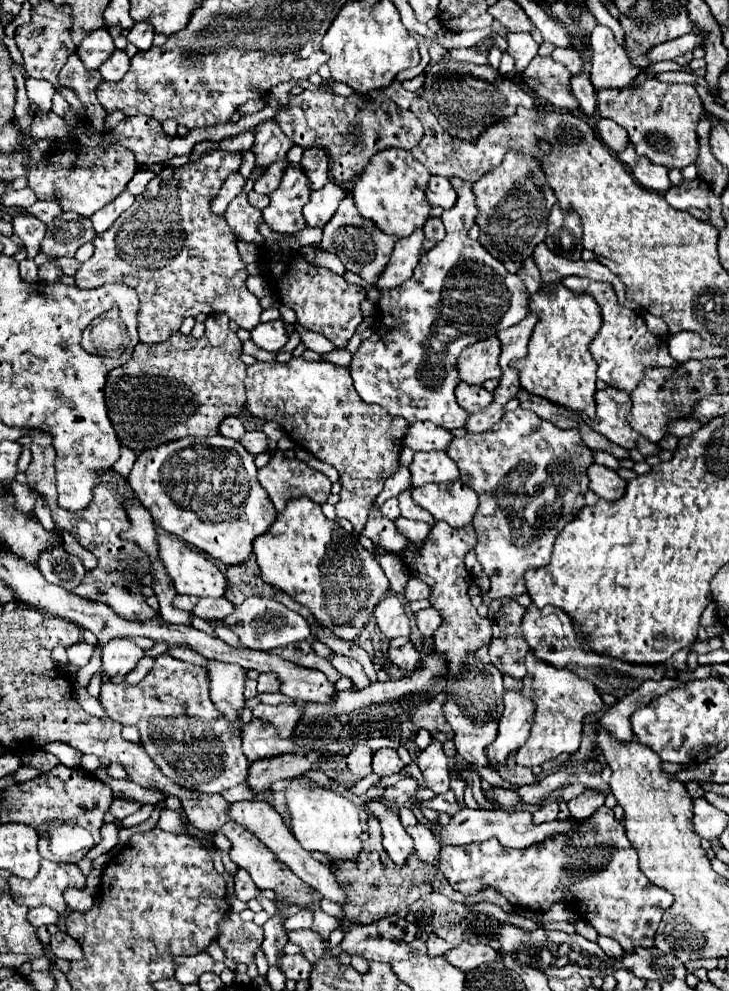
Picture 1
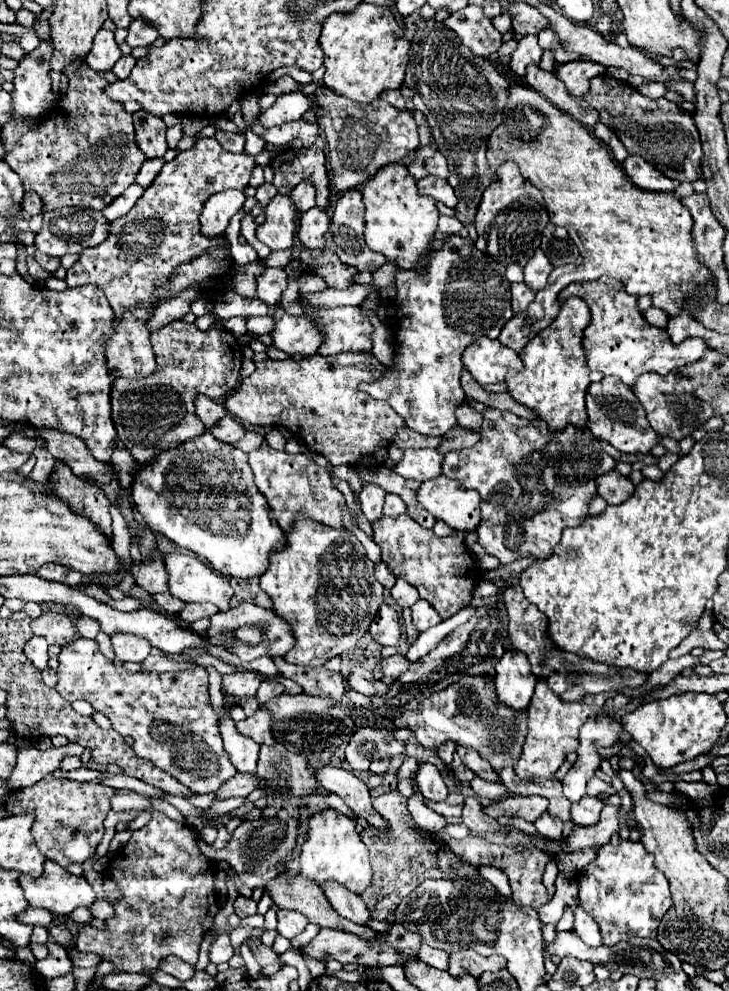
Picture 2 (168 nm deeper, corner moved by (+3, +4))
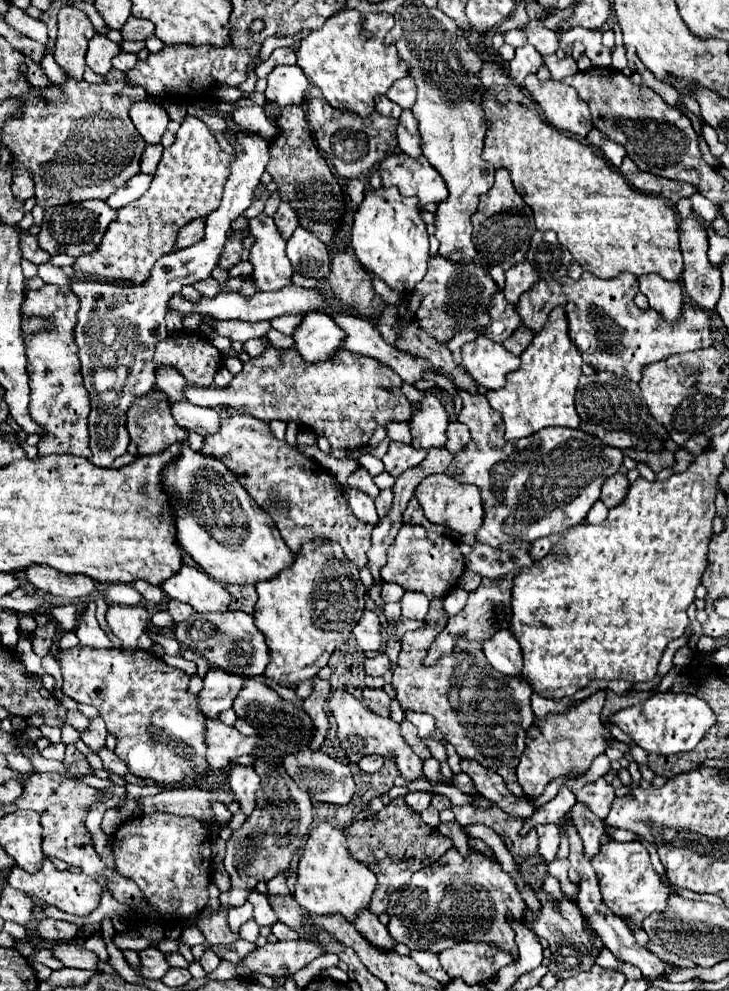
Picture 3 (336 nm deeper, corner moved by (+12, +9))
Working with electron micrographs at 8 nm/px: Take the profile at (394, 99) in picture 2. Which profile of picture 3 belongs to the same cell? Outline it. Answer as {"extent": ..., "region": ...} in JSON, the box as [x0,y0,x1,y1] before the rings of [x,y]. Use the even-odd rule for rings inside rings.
{"extent":[376,96,402,118],"region":[[[376,96],[376,112],[384,114],[384,116],[392,116],[392,118],[400,118],[402,108],[398,104],[394,104],[392,100],[388,100],[386,96]]]}

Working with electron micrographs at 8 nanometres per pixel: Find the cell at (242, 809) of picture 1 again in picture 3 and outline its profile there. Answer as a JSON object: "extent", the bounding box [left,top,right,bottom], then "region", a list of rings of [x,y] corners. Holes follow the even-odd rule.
{"extent":[354,910,394,952],"region":[[[370,910],[364,912],[364,916],[360,916],[360,920],[356,920],[354,926],[378,950],[382,950],[382,952],[392,952],[394,950],[394,940],[390,936],[388,928]]]}

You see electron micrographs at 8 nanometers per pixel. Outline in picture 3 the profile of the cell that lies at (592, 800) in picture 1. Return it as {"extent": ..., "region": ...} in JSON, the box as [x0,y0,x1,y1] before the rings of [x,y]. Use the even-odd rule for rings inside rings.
{"extent":[572,804,604,860],"region":[[[574,804],[572,822],[584,842],[584,856],[590,860],[600,852],[600,838],[604,834],[604,822],[594,816],[586,804]]]}

